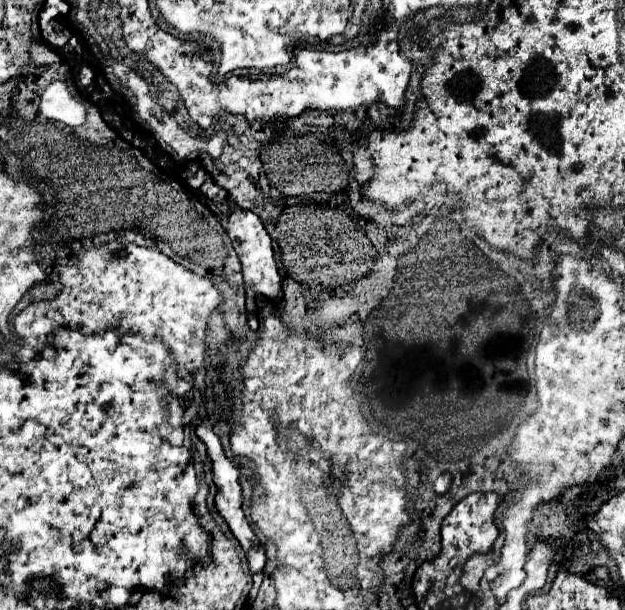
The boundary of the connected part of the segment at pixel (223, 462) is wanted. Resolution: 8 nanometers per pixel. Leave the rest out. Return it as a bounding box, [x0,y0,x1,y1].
[196,425,265,573]

